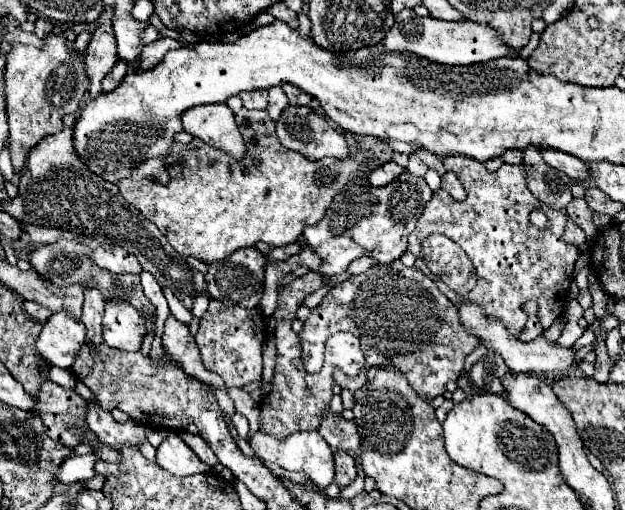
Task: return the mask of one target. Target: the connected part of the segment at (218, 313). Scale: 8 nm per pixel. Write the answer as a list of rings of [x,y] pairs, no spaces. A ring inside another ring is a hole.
[[[210,300],[208,312],[204,314],[196,344],[204,366],[210,372],[220,374],[228,388],[242,388],[262,378],[262,342],[264,342],[264,318],[254,308],[226,308],[218,300]]]

